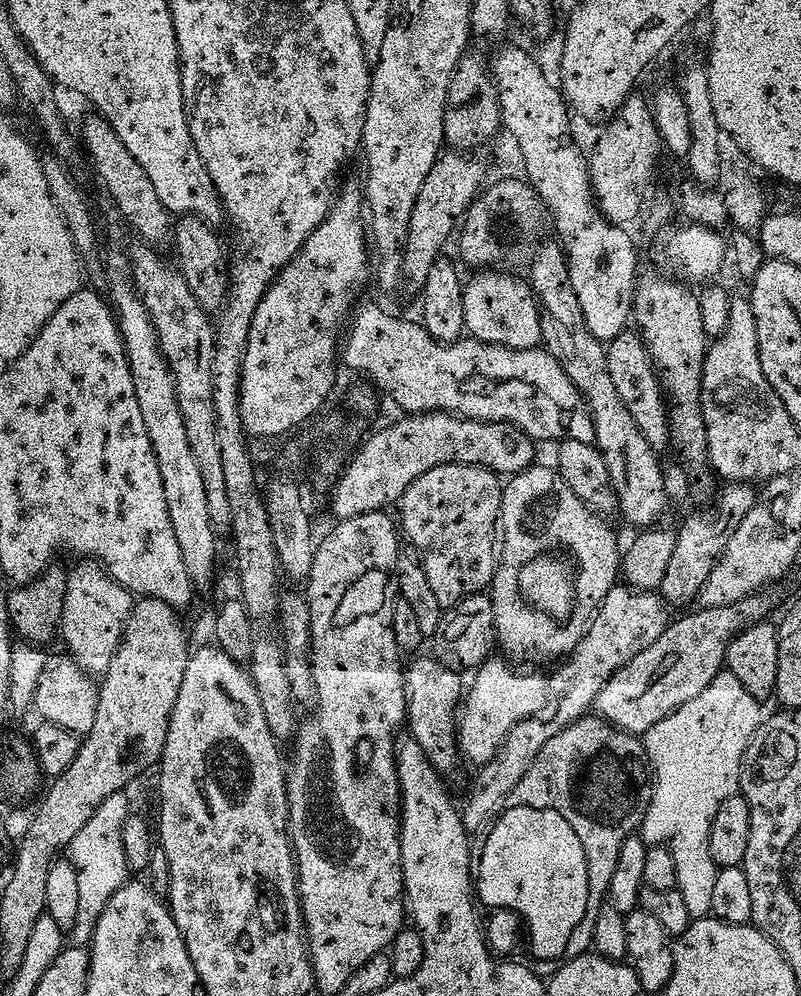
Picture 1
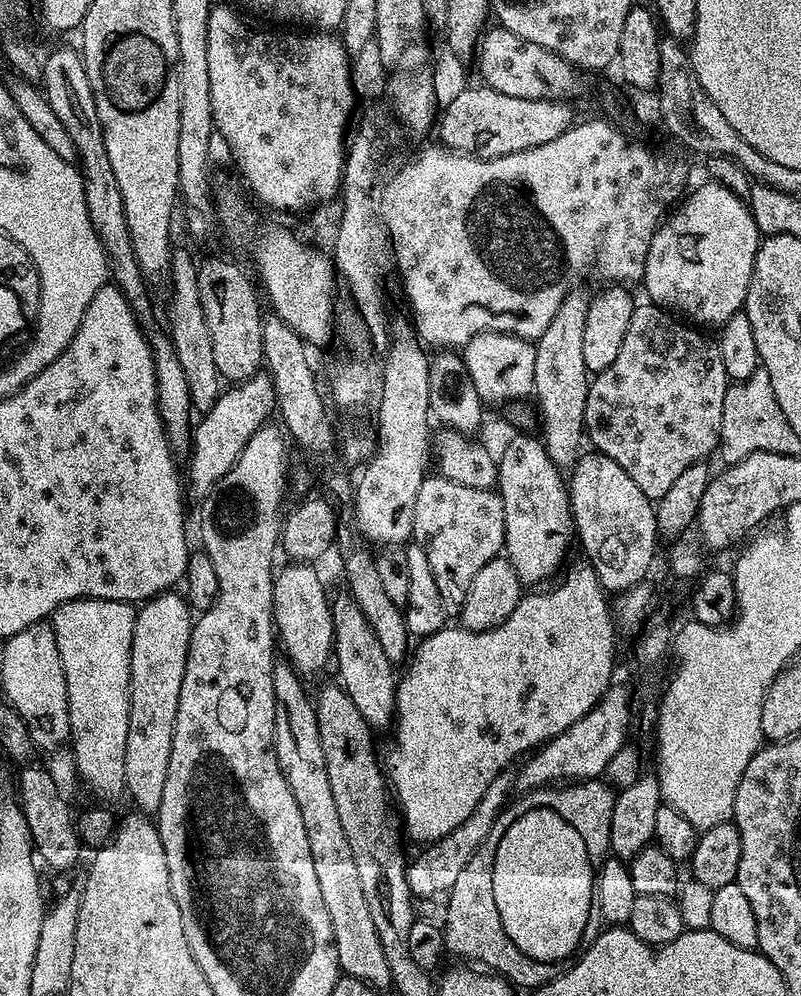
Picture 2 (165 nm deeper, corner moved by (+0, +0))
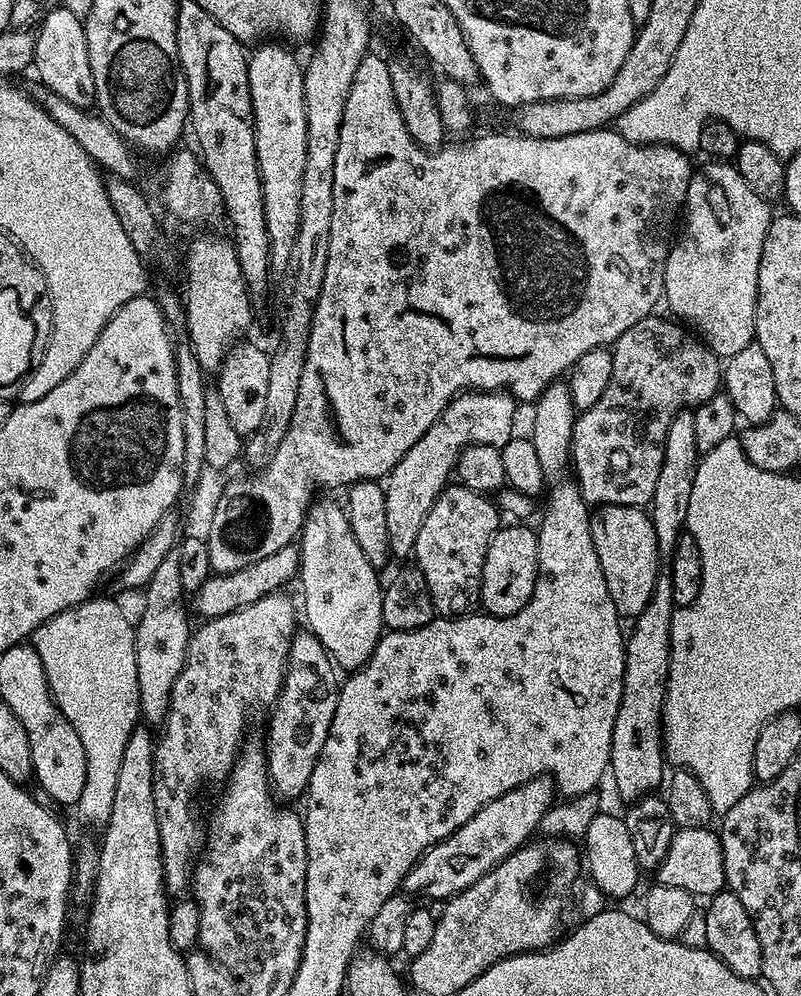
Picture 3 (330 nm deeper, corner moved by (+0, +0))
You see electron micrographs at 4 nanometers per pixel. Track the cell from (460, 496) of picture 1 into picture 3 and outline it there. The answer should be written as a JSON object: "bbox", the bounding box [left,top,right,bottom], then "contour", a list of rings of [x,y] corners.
{"bbox":[414,482,502,617],"contour":[[[459,482],[449,483],[448,487],[440,491],[434,506],[430,506],[430,514],[426,514],[426,522],[422,522],[422,530],[418,530],[414,564],[422,570],[426,578],[426,586],[430,590],[430,598],[441,617],[467,616],[477,611],[480,604],[480,579],[486,550],[488,543],[492,541],[492,536],[501,526],[502,513],[495,503],[485,493],[475,492]]]}

